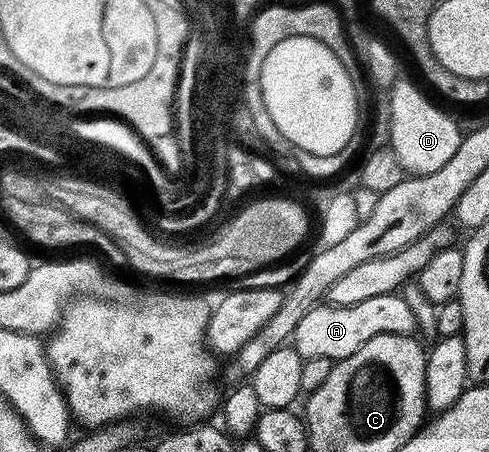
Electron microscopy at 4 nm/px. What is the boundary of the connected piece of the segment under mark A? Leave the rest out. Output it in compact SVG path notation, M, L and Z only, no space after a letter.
M400 294L380 295L379 297L367 297L367 301L359 301L359 305L318 305L312 307L299 321L291 336L291 343L298 354L305 359L311 357L327 357L334 361L351 357L355 349L359 349L371 337L391 333L395 337L408 335L416 328L415 317L411 309Z

